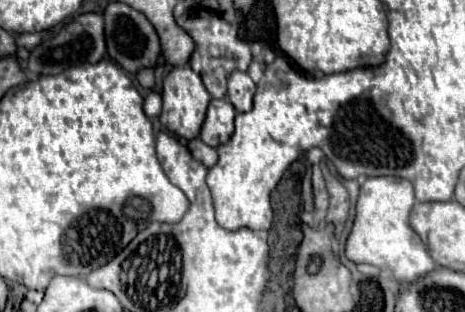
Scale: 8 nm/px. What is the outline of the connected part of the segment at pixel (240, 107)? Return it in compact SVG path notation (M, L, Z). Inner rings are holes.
M232 71L228 77L228 99L236 107L236 111L250 111L252 97L256 93L256 85L248 73Z

